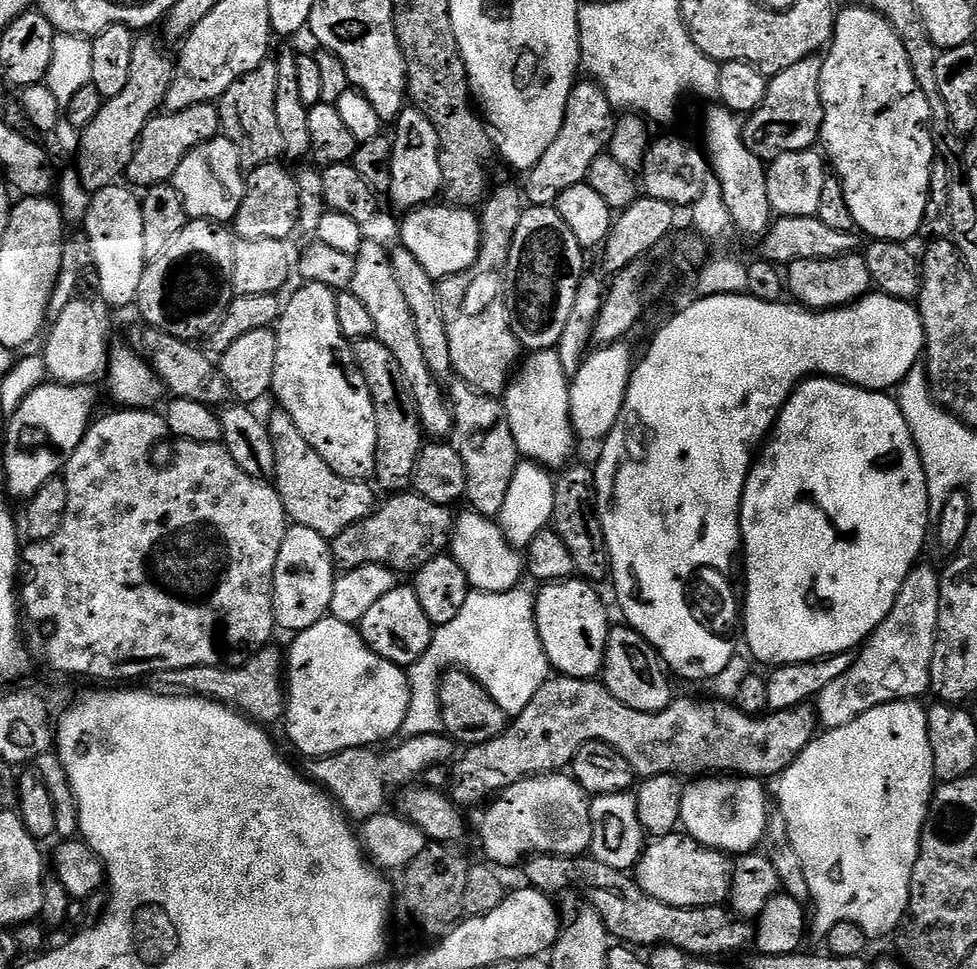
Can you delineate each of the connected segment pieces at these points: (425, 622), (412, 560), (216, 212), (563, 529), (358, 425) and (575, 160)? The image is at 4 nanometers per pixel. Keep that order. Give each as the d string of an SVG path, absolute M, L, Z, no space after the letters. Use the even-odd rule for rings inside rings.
M397 586L390 590L390 594L382 594L382 598L378 598L378 602L366 610L358 627L361 638L370 646L370 650L401 666L418 662L418 658L426 654L434 631L430 618L426 618L426 610L422 610L422 602L418 602L416 589L412 586Z
M412 490L389 495L387 499L388 501L385 504L383 501L371 516L354 522L354 526L346 526L342 534L331 537L332 559L336 561L337 569L351 570L367 564L382 564L397 574L403 572L415 574L422 566L426 566L426 562L430 562L435 556L443 556L449 551L454 531L454 512L449 505L430 502L416 495Z
M213 138L193 148L182 158L174 183L186 210L193 220L214 220L217 222L235 221L238 210L244 201L246 172L242 167L240 151L226 138Z
M569 463L555 477L554 514L552 524L554 531L560 535L562 542L570 549L574 558L577 573L589 582L596 580L607 581L610 576L610 561L608 547L604 541L604 525L602 523L601 509L596 509L596 473L591 467L584 464ZM561 475L561 476L559 476Z
M321 284L301 285L286 300L274 328L278 358L274 358L271 395L334 474L371 481L376 474L378 442L374 402L366 378L356 365L352 344L338 326L337 293Z
M596 82L577 83L572 89L570 98L566 102L566 114L562 122L562 130L558 130L558 138L554 138L554 142L550 146L550 150L546 150L546 154L542 154L542 158L535 164L531 172L527 173L528 192L526 188L526 200L532 206L552 206L563 192L570 190L570 186L578 186L585 183L588 179L588 171L594 162L594 158L598 158L605 154L612 138L612 129L614 123L614 109L608 96L604 93L603 88Z

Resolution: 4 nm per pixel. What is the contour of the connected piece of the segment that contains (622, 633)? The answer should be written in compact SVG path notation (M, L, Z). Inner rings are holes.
M627 626L609 627L604 651L602 683L610 690L610 694L614 694L614 698L618 698L618 702L630 706L630 710L643 712L662 710L674 699L672 684L668 681L667 675L669 676L669 673L660 656L648 640L642 638L642 634L638 634L633 628Z

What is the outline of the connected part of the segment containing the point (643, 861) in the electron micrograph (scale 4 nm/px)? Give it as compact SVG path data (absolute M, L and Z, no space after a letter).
M674 831L653 839L645 847L635 866L634 879L650 898L658 898L658 902L666 902L666 906L723 905L732 889L732 864L725 853L699 844L690 835Z

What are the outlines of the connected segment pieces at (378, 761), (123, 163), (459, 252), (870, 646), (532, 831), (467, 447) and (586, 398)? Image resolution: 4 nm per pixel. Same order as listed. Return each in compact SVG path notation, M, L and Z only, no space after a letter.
M437 734L435 736L410 736L407 737L407 739L405 739L403 742L405 744L398 745L397 748L393 750L393 752L384 752L384 753L376 752L380 750L373 750L371 747L368 746L362 748L347 748L346 750L342 750L341 752L339 752L338 754L334 754L333 756L322 756L313 759L311 763L309 763L312 765L310 765L308 769L306 769L306 772L307 775L311 777L313 781L315 781L315 783L319 784L320 787L323 788L324 791L327 792L328 795L331 796L332 799L335 800L336 803L339 804L341 808L344 809L345 816L351 818L353 821L363 822L365 820L369 820L369 818L372 817L374 814L378 814L379 812L385 811L387 804L384 803L386 803L388 800L388 784L400 784L399 786L407 785L409 782L415 781L412 780L415 778L415 776L416 779L423 777L424 772L427 771L428 769L443 765L444 764L443 760L449 759L448 761L451 761L453 759L452 747L454 747L454 744L453 741L449 739L447 735Z
M152 34L141 35L136 41L126 87L114 94L114 98L105 100L102 110L98 112L98 118L94 118L94 122L90 122L80 132L78 171L88 192L95 193L104 187L115 185L121 179L119 176L125 175L134 158L134 150L142 130L161 111L164 95L172 81L174 60L171 55L168 57L164 53L165 45L159 39L156 41L148 35Z
M444 202L425 204L423 208L413 208L407 213L404 225L400 228L399 243L436 281L445 280L448 276L457 276L474 262L480 253L480 217L475 211L464 206L449 206Z
M925 562L917 563L902 582L902 590L886 618L855 653L850 670L814 701L819 723L825 729L846 726L854 718L874 710L879 704L895 700L916 700L931 689L930 662L934 658L934 642L940 609L940 572Z
M549 772L528 776L505 788L487 805L480 844L493 865L516 864L540 852L583 856L592 847L590 796L571 775Z
M456 378L451 384L452 389L449 387L446 395L452 409L454 446L466 470L464 495L467 503L472 503L469 504L471 511L489 518L499 517L506 490L510 487L510 478L514 478L514 470L522 459L507 422L507 412L497 397L482 394L465 380Z
M625 341L597 347L585 357L570 382L570 420L579 439L604 439L616 425L631 380L634 359Z

